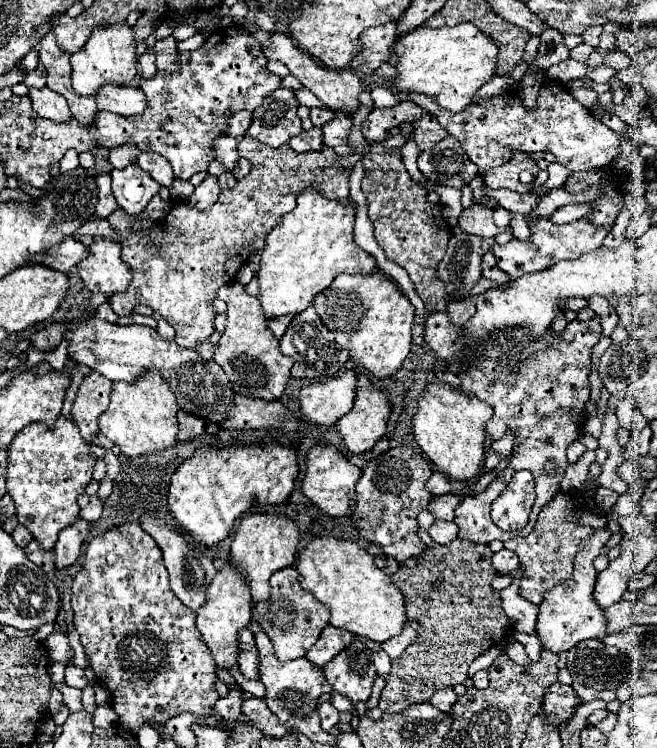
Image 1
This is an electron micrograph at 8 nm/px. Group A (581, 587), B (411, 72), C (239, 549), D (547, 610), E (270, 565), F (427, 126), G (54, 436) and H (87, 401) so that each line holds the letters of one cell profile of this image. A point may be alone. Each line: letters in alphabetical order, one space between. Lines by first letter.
A D
B
C E
F
G
H

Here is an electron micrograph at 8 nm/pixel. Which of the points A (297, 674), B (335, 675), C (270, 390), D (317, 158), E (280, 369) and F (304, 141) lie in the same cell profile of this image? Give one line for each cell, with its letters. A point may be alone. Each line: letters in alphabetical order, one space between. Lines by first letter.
A
B
C E
D
F

